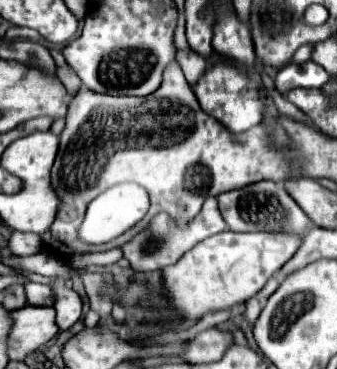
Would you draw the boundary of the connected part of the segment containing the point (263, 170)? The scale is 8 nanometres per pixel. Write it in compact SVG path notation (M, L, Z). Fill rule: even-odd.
M178 61L168 63L160 89L144 99L110 97L80 89L70 101L66 127L60 133L60 149L52 167L52 185L60 205L50 229L40 235L42 247L54 255L82 255L112 247L112 243L100 247L82 245L76 237L86 205L98 195L92 187L96 187L100 171L102 191L114 187L114 183L138 183L148 195L154 195L154 211L166 211L178 225L196 217L196 207L190 207L190 195L194 201L196 197L220 195L256 181L284 181L292 175L290 161L286 161L290 157L286 157L284 151L282 155L280 151L272 151L266 129L268 127L260 123L242 135L232 135L214 117L206 115L184 79ZM192 127L194 133L180 141ZM112 153L114 159L106 163Z

